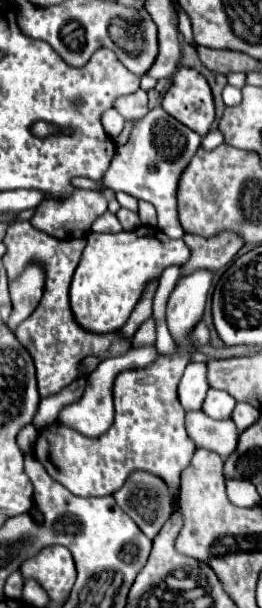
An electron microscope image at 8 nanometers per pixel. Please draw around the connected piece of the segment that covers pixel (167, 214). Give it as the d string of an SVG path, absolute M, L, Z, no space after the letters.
M162 107L150 109L142 119L138 119L132 127L130 139L126 145L116 149L116 155L110 163L110 169L104 175L104 181L90 181L86 177L74 177L72 185L76 189L110 189L110 191L124 191L132 195L134 199L148 201L158 211L158 227L174 239L180 239L184 235L184 229L178 221L176 211L176 191L178 191L178 179L188 165L188 161L194 157L196 149L200 147L202 137L184 127L180 121L170 117Z

